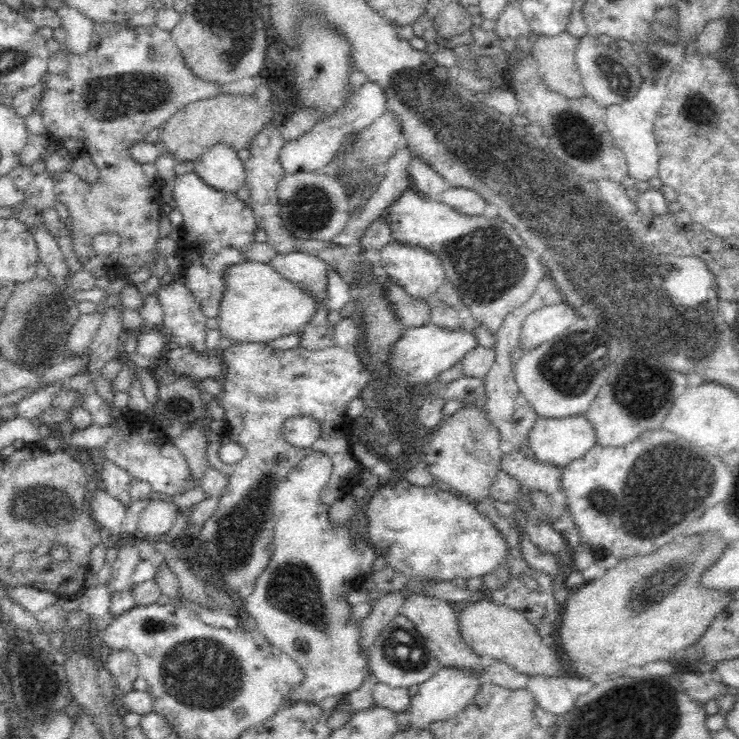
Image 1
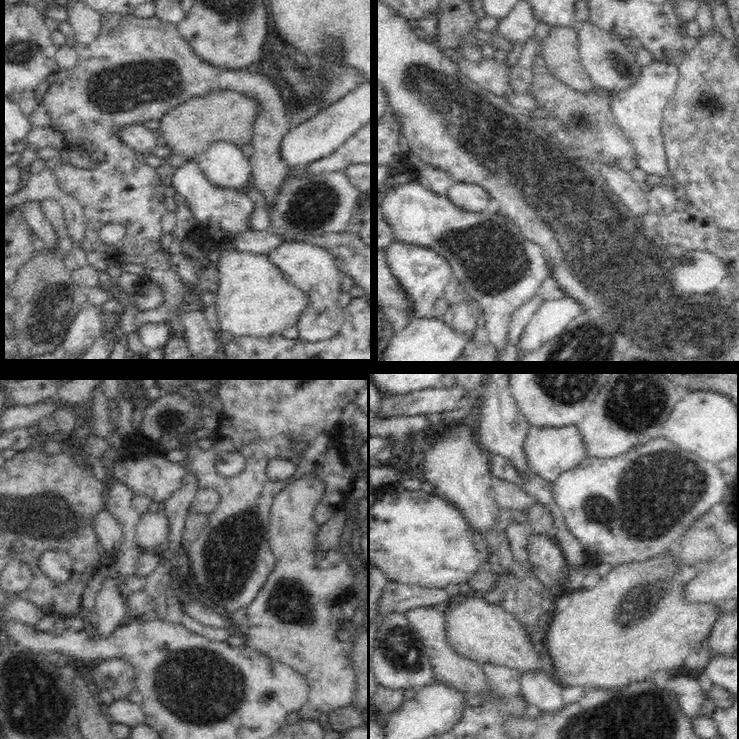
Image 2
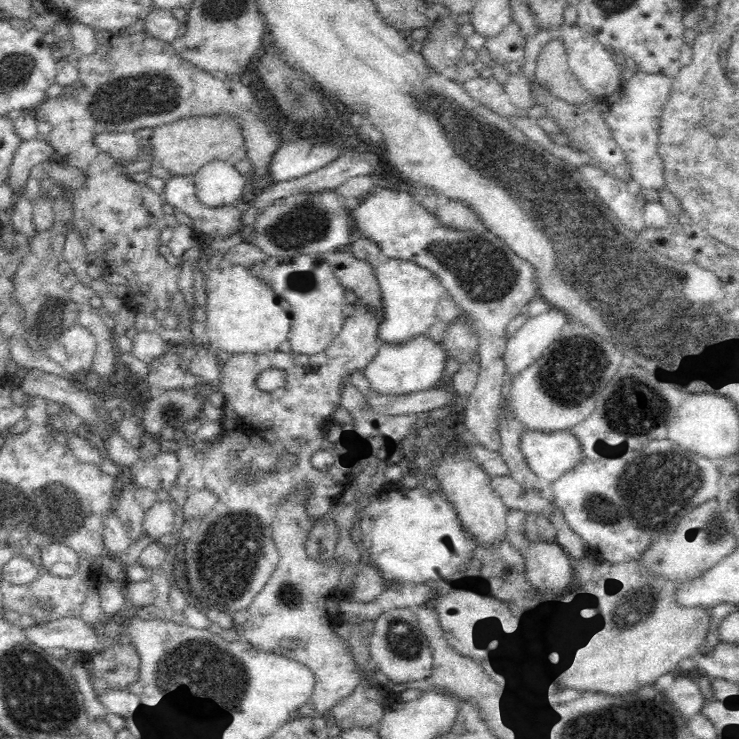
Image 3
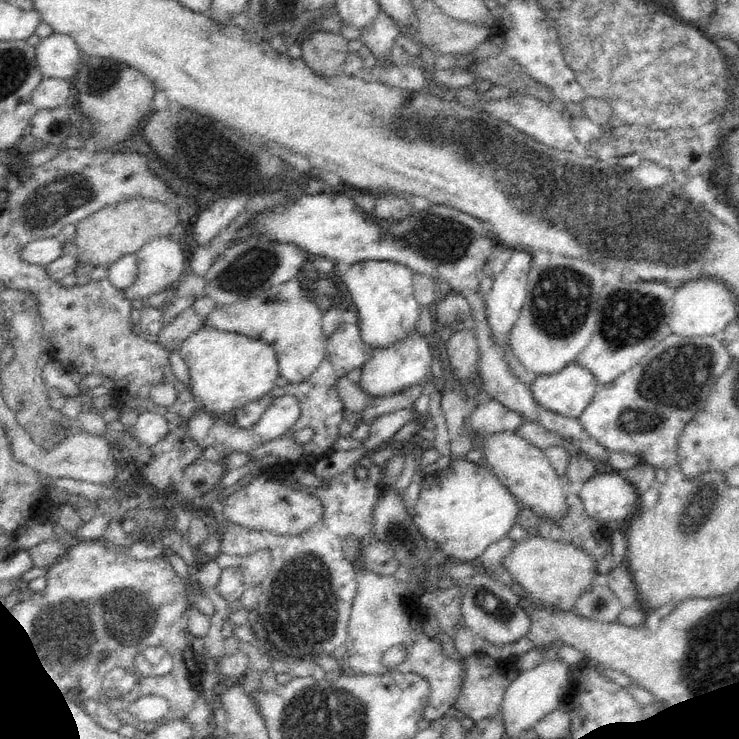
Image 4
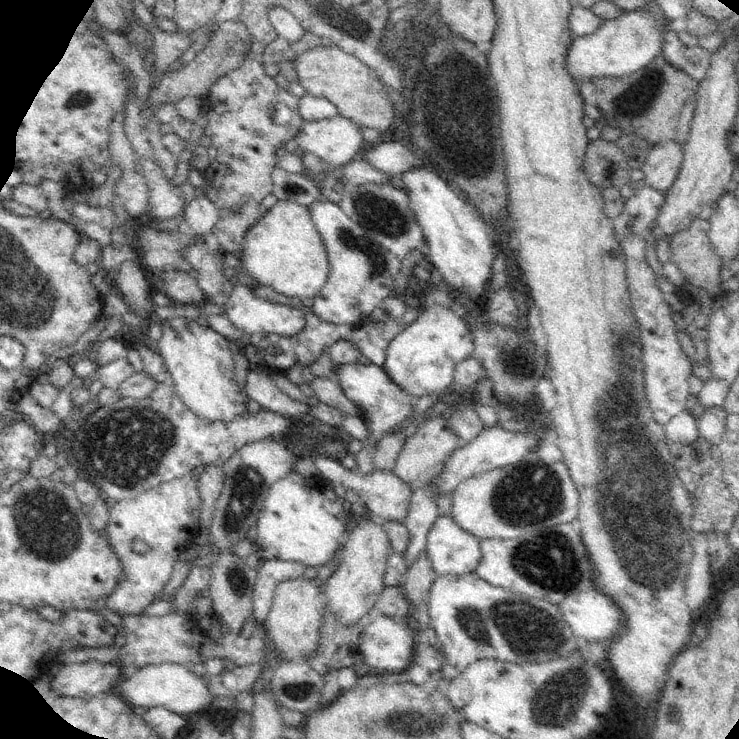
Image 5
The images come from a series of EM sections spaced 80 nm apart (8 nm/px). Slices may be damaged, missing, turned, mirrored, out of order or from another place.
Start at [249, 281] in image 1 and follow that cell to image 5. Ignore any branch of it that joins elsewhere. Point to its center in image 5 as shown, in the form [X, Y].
[283, 251]

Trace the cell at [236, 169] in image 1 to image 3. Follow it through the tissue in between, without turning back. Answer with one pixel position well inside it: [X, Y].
[219, 184]

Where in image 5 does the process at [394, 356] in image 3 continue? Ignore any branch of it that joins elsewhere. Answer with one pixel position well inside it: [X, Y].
[383, 405]

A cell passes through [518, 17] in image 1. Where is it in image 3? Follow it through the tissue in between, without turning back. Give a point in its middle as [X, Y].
[509, 46]

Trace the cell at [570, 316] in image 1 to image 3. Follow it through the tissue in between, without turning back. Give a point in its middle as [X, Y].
[536, 337]

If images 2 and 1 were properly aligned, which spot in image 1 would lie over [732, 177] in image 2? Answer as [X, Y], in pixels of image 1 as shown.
[724, 186]

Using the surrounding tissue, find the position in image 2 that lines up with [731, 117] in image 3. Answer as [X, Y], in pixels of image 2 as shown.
[738, 108]

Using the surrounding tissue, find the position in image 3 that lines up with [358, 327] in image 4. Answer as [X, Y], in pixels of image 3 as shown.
[374, 326]

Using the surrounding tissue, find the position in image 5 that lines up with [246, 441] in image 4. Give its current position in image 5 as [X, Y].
[242, 304]

